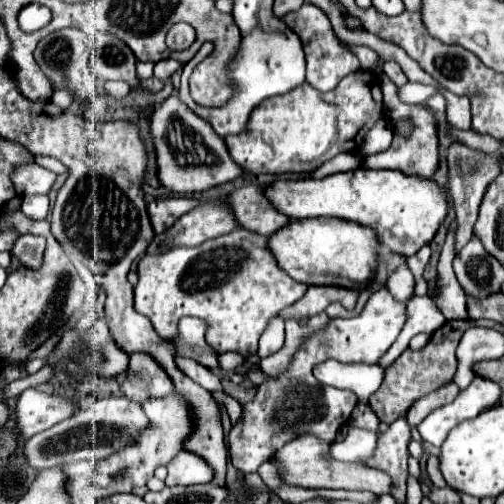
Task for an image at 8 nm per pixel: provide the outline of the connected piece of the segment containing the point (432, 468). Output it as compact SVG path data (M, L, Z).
M429 455L427 457L427 473L429 473L429 479L435 487L447 487L441 471L439 471L439 459L435 455Z

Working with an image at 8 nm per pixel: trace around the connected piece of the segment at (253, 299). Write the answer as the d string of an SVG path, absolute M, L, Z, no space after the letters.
M235 229L223 237L209 239L207 243L199 247L177 247L163 255L145 255L137 265L139 283L135 289L135 309L149 317L155 331L163 339L171 339L177 333L177 323L185 315L201 317L209 323L209 331L205 335L205 341L211 349L217 353L241 353L245 357L257 353L257 341L267 327L269 319L279 313L281 309L293 305L297 299L301 299L307 291L307 285L293 281L289 275L285 275L277 263L271 251L267 249L267 239L257 233Z

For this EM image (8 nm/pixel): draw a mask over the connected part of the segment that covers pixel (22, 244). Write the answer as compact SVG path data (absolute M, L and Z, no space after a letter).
M37 235L19 237L17 245L11 249L11 253L17 255L17 259L31 269L39 269L43 251L45 251L45 237L37 237Z

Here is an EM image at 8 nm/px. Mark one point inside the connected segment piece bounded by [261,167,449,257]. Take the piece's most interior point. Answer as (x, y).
(405, 212)

